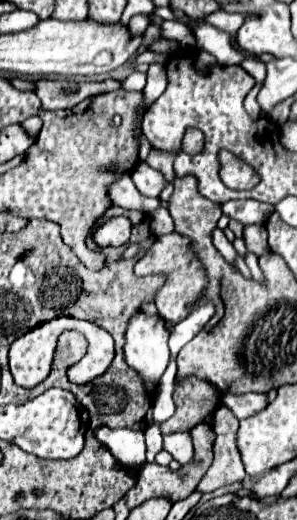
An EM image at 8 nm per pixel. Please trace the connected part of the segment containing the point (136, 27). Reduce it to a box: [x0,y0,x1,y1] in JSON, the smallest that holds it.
[128,16,148,36]

